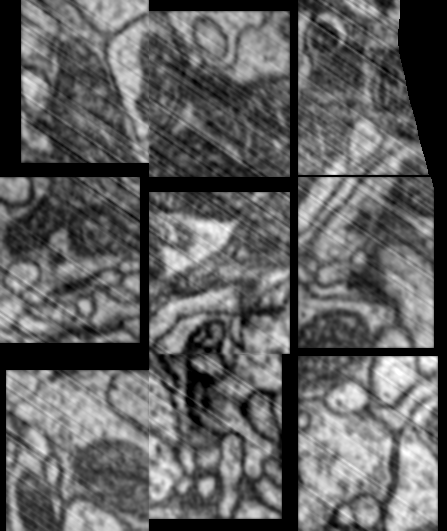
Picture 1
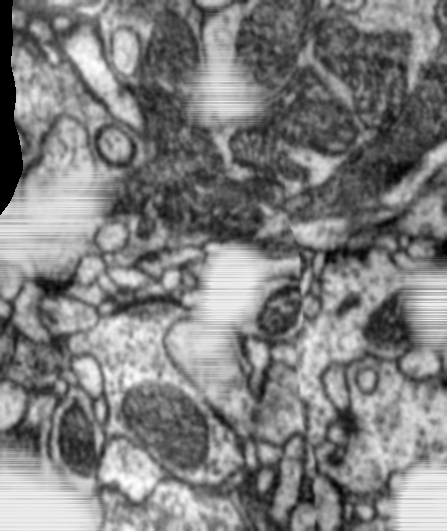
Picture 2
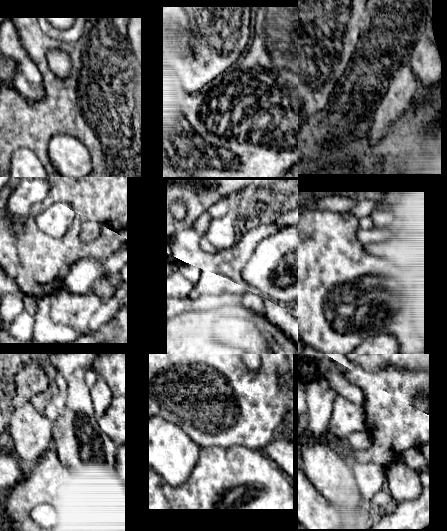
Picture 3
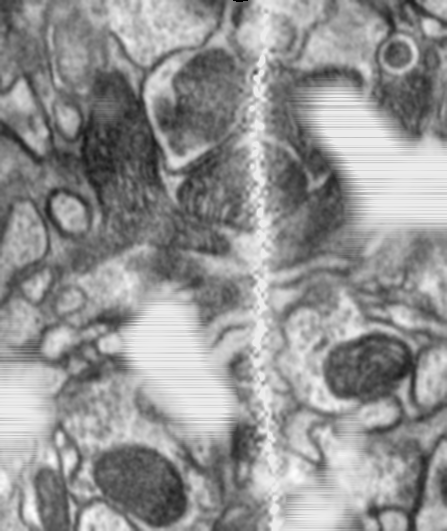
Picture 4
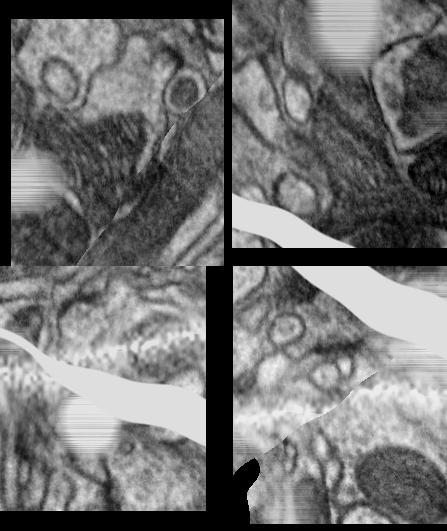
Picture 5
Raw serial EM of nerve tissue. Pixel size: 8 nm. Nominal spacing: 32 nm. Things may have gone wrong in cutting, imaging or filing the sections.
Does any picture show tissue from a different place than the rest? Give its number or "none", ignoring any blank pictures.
none

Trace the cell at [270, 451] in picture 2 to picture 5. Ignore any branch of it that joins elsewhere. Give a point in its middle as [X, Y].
[33, 495]

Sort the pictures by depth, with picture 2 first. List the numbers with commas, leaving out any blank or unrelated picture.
2, 1, 5, 4, 3

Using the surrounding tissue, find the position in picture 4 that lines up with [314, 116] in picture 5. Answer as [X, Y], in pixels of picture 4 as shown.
[84, 134]

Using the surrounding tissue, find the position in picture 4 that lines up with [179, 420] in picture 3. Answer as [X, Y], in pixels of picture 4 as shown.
[123, 507]

